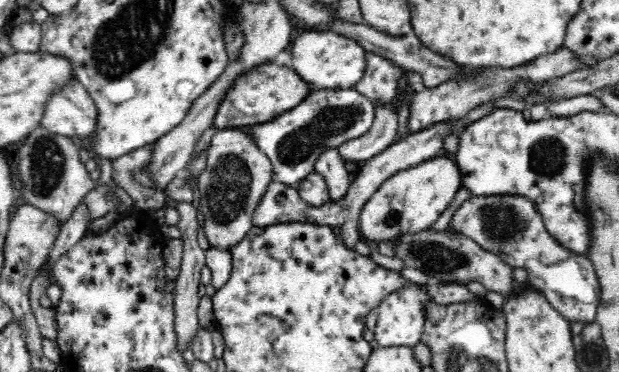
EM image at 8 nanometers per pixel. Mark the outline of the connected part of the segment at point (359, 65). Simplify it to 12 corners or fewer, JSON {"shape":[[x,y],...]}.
{"shape":[[323,29],[290,44],[312,91],[347,89],[364,76],[354,37]]}

